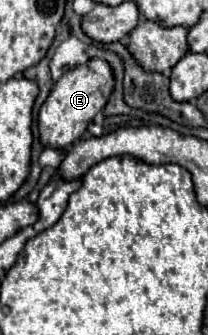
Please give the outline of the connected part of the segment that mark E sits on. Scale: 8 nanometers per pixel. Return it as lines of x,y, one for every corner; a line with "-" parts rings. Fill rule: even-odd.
92,58
86,64
70,68
54,84
48,100
38,114
38,130
44,146
52,148
70,148
74,140
80,140
92,122
92,118
106,106
114,90
114,72
106,60

